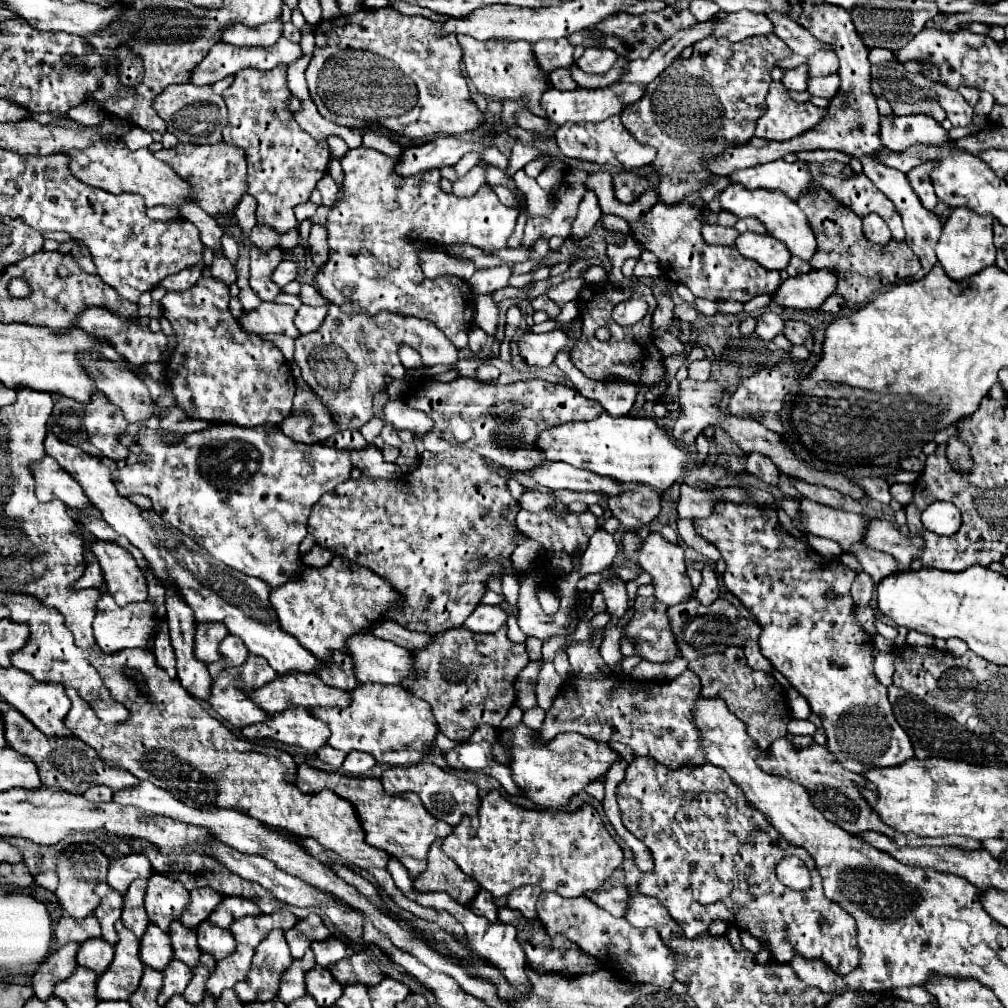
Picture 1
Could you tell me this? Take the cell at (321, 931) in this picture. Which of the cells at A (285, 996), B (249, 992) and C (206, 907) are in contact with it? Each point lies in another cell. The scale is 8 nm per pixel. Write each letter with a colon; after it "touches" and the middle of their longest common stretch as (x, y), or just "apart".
A: touches (304, 954)
B: touches (288, 946)
C: apart

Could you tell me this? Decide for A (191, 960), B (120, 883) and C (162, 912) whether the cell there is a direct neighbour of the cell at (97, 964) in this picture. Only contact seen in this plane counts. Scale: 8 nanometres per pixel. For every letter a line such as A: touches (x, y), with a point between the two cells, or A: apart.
A: apart
B: apart
C: apart

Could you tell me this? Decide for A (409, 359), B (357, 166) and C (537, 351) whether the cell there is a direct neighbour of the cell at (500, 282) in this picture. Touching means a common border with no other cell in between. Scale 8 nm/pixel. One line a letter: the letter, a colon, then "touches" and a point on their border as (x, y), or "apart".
A: apart
B: touches (471, 289)
C: apart

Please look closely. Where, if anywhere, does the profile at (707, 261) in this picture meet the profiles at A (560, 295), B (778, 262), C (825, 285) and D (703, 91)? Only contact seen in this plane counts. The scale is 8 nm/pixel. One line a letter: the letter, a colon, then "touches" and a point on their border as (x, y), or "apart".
A: apart
B: touches (755, 261)
C: touches (776, 290)
D: touches (676, 200)

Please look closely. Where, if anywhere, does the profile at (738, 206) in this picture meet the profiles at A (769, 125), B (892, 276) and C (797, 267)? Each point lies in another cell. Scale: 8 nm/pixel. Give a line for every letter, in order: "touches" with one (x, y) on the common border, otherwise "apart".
A: apart
B: touches (811, 228)
C: touches (800, 258)

